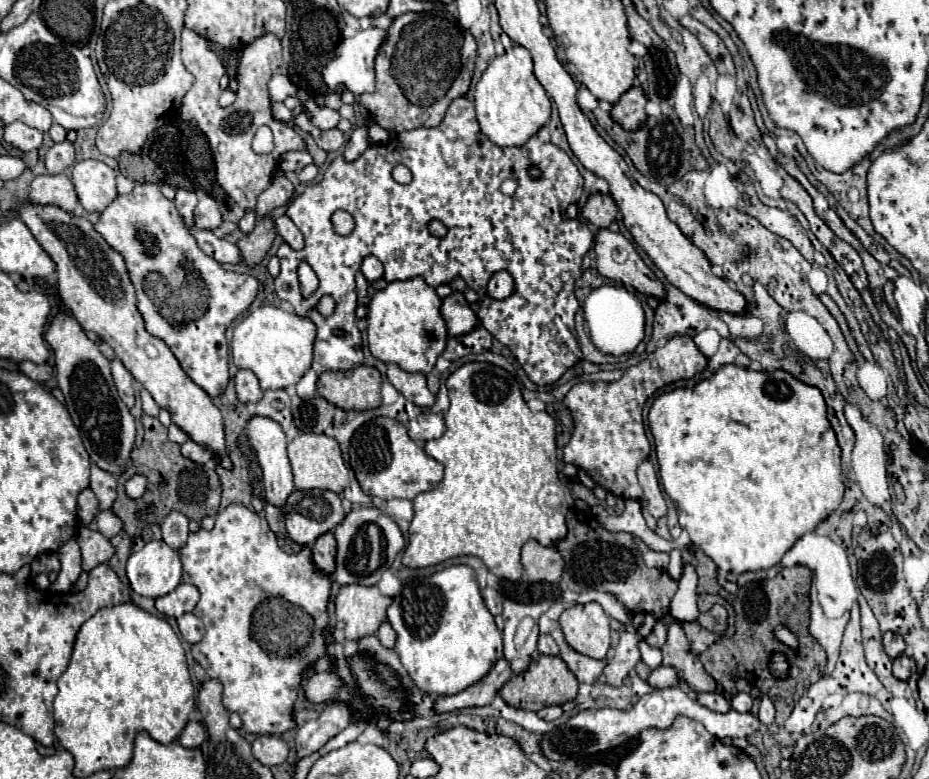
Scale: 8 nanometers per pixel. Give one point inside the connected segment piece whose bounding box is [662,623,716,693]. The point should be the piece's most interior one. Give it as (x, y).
(677, 654)

